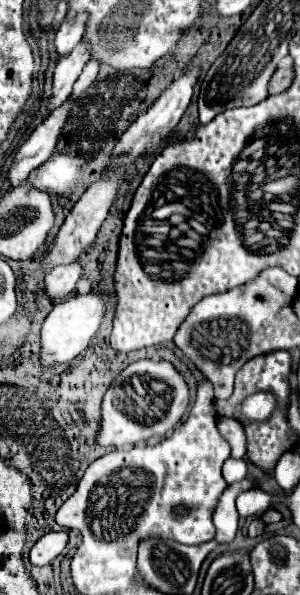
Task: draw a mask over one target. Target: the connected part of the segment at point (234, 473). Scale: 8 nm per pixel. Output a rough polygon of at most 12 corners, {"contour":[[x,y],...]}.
{"contour":[[228,458],[222,475],[228,485],[246,477],[246,462]]}

